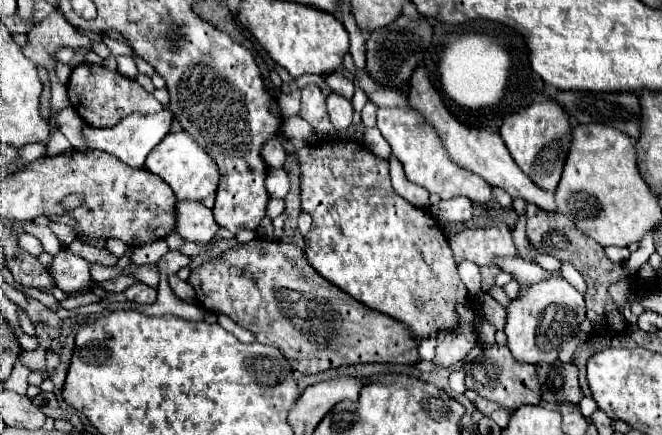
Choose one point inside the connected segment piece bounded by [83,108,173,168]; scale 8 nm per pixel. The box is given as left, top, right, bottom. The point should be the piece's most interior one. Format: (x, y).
(136, 135)

